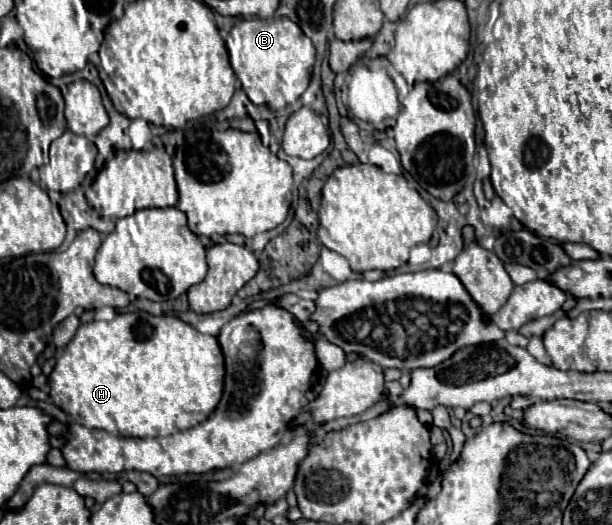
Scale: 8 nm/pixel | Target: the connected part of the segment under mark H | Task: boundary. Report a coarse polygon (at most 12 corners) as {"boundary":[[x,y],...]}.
{"boundary":[[108,307],[57,358],[55,406],[155,438],[223,396],[215,336]]}

